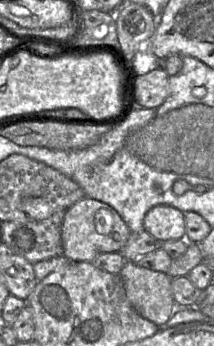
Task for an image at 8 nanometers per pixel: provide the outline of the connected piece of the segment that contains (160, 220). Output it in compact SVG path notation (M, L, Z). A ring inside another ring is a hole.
M169 205L151 208L143 220L144 230L160 242L185 238L185 217Z

